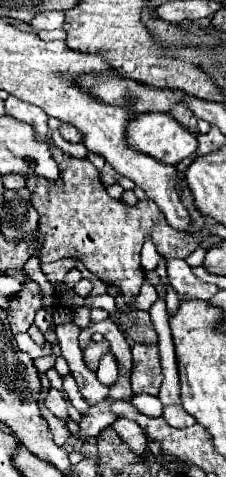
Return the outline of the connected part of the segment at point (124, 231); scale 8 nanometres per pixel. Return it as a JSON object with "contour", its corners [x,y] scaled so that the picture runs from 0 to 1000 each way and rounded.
{"contour":[[[243,312],[243,338],[261,338],[261,350],[279,354],[279,371],[261,371],[261,379],[142,367],[115,384],[142,407],[137,423],[173,442],[164,484],[199,497],[190,518],[164,526],[190,551],[341,539],[465,597],[527,602],[553,618],[553,633],[571,635],[584,623],[606,621],[642,585],[615,530],[650,493],[686,505],[712,539],[827,539],[881,518],[863,497],[827,497],[827,488],[757,480],[677,421],[633,417],[597,434],[571,434],[527,417],[491,417],[403,338],[332,333],[270,312]]]}

